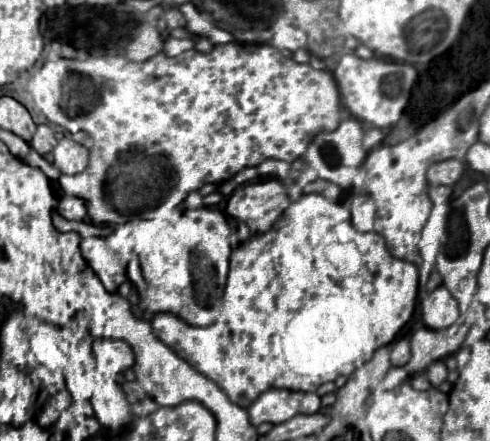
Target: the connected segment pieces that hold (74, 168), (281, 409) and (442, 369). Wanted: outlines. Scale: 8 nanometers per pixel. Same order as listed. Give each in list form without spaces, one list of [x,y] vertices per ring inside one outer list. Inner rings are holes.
[[[64,137],[64,139],[60,139],[60,143],[54,147],[52,155],[54,155],[54,165],[56,165],[64,175],[76,175],[76,173],[82,173],[82,171],[88,167],[90,151],[88,151],[84,145],[76,143],[76,141],[68,139],[68,137]]]
[[[270,389],[248,407],[252,425],[260,423],[278,425],[292,419],[298,413],[316,413],[316,411],[320,411],[320,397],[316,393],[302,393],[288,389]]]
[[[444,361],[432,363],[432,365],[428,367],[428,371],[426,371],[426,377],[428,377],[428,381],[432,383],[432,387],[440,387],[440,385],[446,381],[446,377],[448,377],[448,369],[446,369]]]

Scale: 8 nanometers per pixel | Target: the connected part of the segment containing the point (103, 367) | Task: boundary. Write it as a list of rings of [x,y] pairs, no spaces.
[[[96,339],[94,345],[96,369],[110,377],[120,375],[124,369],[132,367],[134,353],[126,341],[120,339]]]

